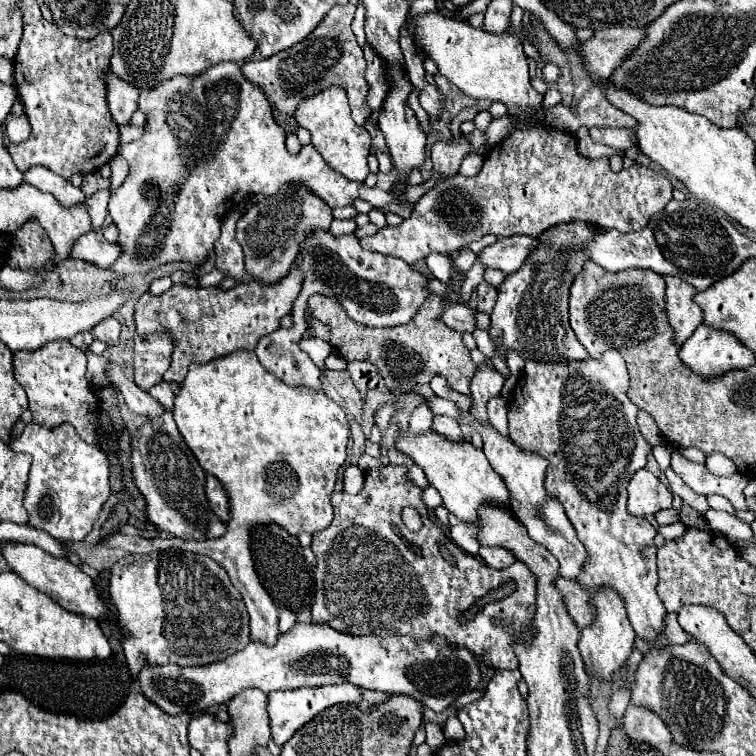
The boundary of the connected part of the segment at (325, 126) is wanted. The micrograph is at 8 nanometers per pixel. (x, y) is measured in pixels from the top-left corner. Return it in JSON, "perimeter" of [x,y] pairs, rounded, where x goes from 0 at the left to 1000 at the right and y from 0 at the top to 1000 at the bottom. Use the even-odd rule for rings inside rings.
{"perimeter":[[[435,114],[435,116],[425,119],[425,122],[403,130],[401,135],[396,135],[388,153],[396,161],[396,167],[401,167],[401,169],[406,169],[411,175],[411,183],[414,183],[411,190],[419,196],[419,201],[427,206],[427,212],[438,222],[443,222],[446,228],[451,228],[462,238],[483,241],[483,235],[488,230],[485,209],[491,204],[491,180],[488,180],[485,172],[475,169],[464,159],[459,124],[456,124],[454,116]]]}

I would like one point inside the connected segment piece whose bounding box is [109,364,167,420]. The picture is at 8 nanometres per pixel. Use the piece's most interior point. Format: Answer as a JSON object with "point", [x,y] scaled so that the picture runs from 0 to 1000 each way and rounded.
{"point":[181,529]}

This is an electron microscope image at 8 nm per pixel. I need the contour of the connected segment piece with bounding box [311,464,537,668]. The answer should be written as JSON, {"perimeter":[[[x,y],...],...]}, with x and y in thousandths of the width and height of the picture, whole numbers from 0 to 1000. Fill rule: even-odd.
{"perimeter":[[[507,616],[507,619],[496,619],[496,622],[488,622],[483,624],[483,643],[475,653],[464,656],[464,653],[440,653],[438,659],[438,667],[440,667],[440,675],[443,675],[443,685],[438,690],[438,696],[433,696],[430,701],[422,701],[414,706],[414,720],[411,720],[411,728],[414,733],[419,735],[419,754],[417,754],[417,788],[414,788],[414,802],[411,802],[411,815],[414,815],[414,823],[417,825],[435,825],[438,831],[448,833],[448,836],[462,836],[462,839],[485,839],[485,836],[496,836],[501,841],[515,841],[515,839],[538,839],[538,841],[549,841],[549,844],[565,844],[567,839],[583,839],[589,841],[591,847],[602,849],[602,852],[610,852],[610,854],[618,854],[628,868],[639,870],[639,876],[649,878],[652,884],[684,884],[684,870],[681,870],[681,862],[679,862],[679,841],[684,836],[689,836],[689,831],[694,833],[697,825],[702,825],[702,820],[708,817],[708,762],[705,757],[700,754],[697,746],[692,743],[681,743],[679,749],[673,751],[665,751],[663,754],[663,762],[657,762],[657,754],[652,751],[644,751],[639,743],[634,743],[631,738],[620,735],[618,730],[612,730],[610,725],[604,725],[591,709],[586,709],[583,698],[578,698],[578,693],[567,685],[567,677],[565,677],[565,669],[557,659],[560,648],[541,638],[538,632],[538,624],[541,619],[538,616]],[[536,669],[549,669],[554,677],[557,677],[557,685],[560,685],[560,698],[554,704],[541,704],[536,698],[536,693],[530,690],[530,675]],[[655,820],[663,820],[663,825],[655,825]]]}

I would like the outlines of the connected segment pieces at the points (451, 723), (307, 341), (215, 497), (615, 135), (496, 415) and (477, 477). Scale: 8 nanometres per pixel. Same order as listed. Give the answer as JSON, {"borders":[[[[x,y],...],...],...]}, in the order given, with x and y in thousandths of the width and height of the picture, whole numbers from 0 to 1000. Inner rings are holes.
{"borders":[[[[594,947],[586,971],[589,971],[591,981],[612,981],[612,979],[615,979],[615,966],[612,966],[612,960],[607,958],[604,947]]],[[[401,447],[396,452],[398,463],[414,476],[414,481],[427,492],[430,489],[430,474],[435,471],[435,458],[433,452],[422,450],[422,447]]],[[[274,627],[274,656],[276,656],[276,667],[284,675],[284,680],[300,690],[306,685],[306,669],[303,669],[303,653],[298,648],[298,643],[279,627]]],[[[784,169],[784,172],[779,172],[779,177],[782,177],[784,188],[795,188],[795,190],[800,190],[800,193],[806,193],[821,204],[827,198],[832,198],[835,193],[843,193],[840,175],[835,175],[829,169],[819,169],[819,172],[813,172],[813,169],[811,172],[808,169]]],[[[652,524],[644,532],[644,548],[647,548],[647,561],[671,577],[671,532],[663,524]]],[[[530,569],[522,585],[522,593],[544,603],[549,614],[560,619],[570,643],[581,648],[586,659],[586,669],[597,680],[602,680],[607,688],[618,693],[634,693],[636,669],[657,669],[665,675],[681,675],[676,667],[668,635],[655,622],[647,619],[647,611],[639,595],[626,593],[620,585],[597,587],[594,582],[586,582],[586,577],[575,577],[575,571],[570,569],[554,577],[544,574],[541,569]]]]}

